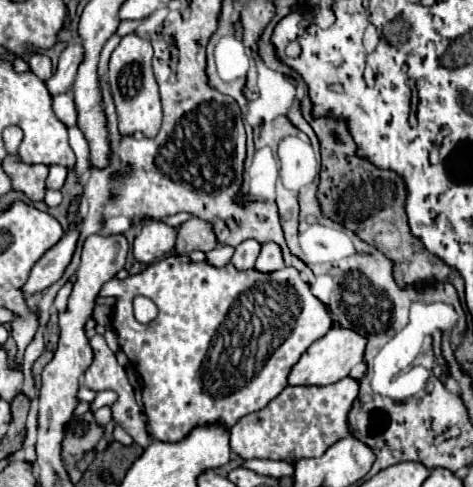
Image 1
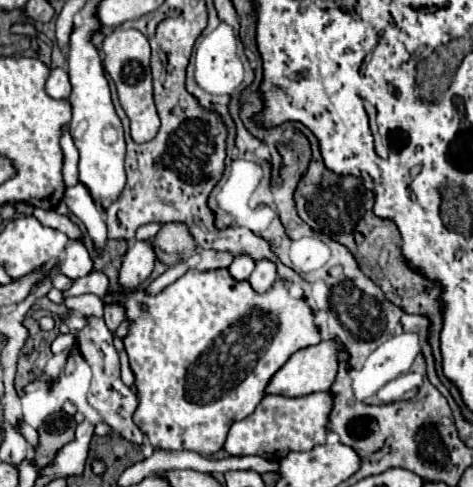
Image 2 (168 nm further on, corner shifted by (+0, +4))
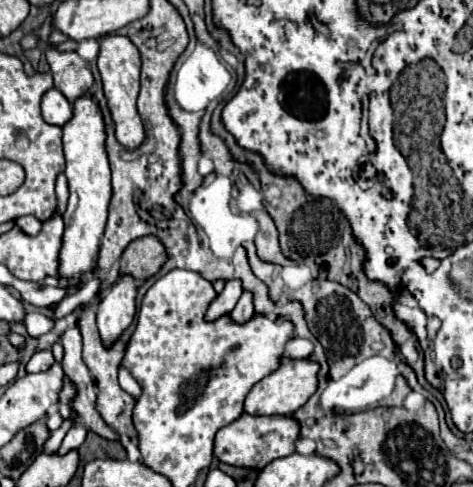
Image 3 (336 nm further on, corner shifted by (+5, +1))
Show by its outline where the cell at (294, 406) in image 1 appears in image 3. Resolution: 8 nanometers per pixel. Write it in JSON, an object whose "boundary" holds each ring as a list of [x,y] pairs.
{"boundary":[[[240,415],[234,423],[222,427],[214,439],[214,455],[228,465],[246,467],[246,469],[262,469],[274,459],[286,457],[294,451],[294,443],[300,435],[300,427],[292,417],[254,417]]]}

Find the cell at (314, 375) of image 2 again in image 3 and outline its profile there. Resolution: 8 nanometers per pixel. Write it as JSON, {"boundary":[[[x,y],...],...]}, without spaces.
{"boundary":[[[284,359],[276,371],[260,379],[244,401],[244,413],[248,415],[292,415],[300,409],[318,387],[318,367],[308,359]]]}

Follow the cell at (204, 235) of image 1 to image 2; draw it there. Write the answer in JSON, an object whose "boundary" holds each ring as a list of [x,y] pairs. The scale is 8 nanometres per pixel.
{"boundary":[[[181,222],[163,224],[157,236],[153,236],[153,246],[155,246],[157,258],[167,266],[173,266],[185,258],[191,258],[197,252],[197,242],[189,226]]]}

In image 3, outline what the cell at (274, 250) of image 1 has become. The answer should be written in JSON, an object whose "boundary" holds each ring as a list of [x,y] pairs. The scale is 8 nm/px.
{"boundary":[[[248,291],[242,293],[240,301],[236,303],[236,307],[230,311],[230,321],[234,323],[248,323],[252,319],[252,295],[248,295]]]}

